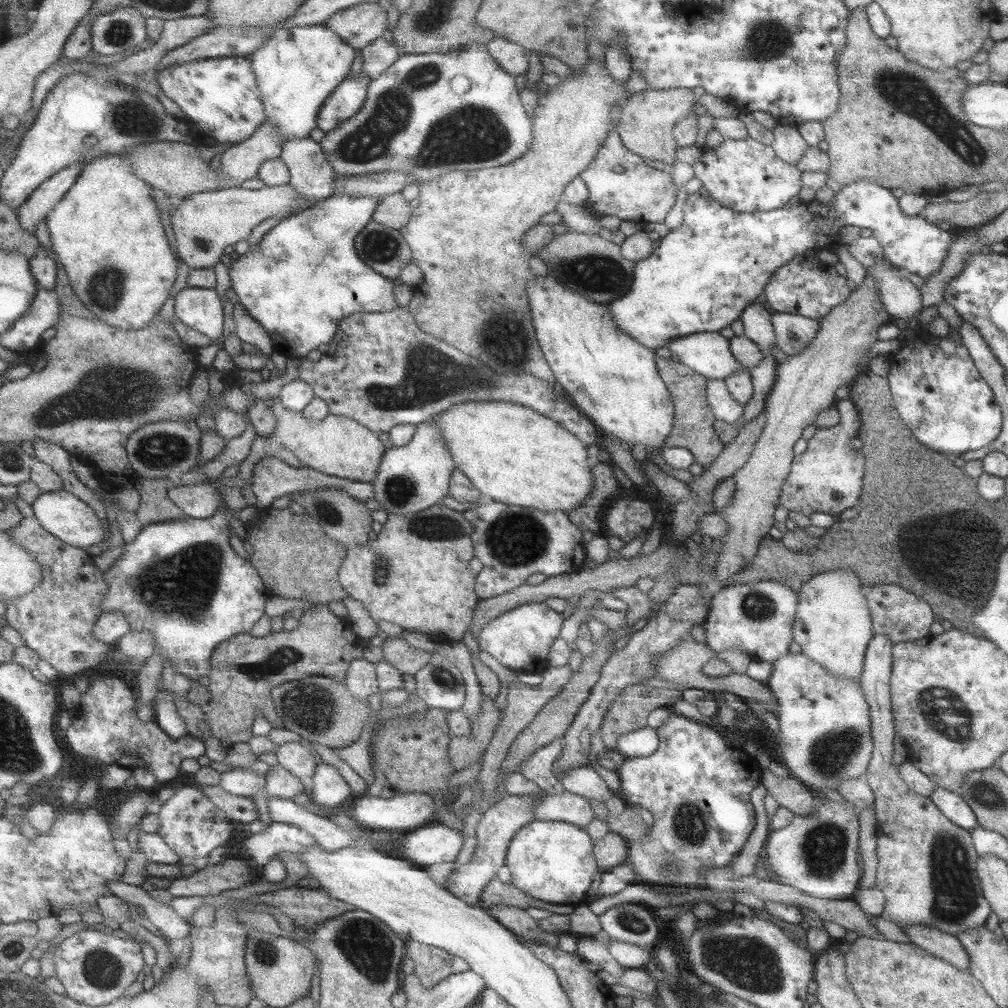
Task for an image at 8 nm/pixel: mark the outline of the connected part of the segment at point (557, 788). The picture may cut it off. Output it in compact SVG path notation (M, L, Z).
M557 738L549 742L547 746L539 748L533 756L518 764L518 771L536 782L541 788L547 790L547 794L564 793L566 788L561 784L559 778L556 778L553 764L563 756L563 740Z

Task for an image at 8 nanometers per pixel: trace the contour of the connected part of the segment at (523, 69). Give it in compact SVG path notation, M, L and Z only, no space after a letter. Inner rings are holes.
M496 36L491 42L488 42L488 47L495 60L498 60L498 63L507 69L507 72L517 77L526 74L529 70L528 52L522 44Z

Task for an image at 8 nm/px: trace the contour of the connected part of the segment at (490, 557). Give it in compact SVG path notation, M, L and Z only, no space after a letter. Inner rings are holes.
M493 501L490 504L477 505L462 512L467 520L475 525L473 536L476 557L482 562L483 568L477 574L476 591L482 599L498 597L522 584L528 582L532 574L562 575L578 573L584 570L588 558L585 544L583 544L582 528L579 528L564 510L557 512L543 512L536 508L505 504Z

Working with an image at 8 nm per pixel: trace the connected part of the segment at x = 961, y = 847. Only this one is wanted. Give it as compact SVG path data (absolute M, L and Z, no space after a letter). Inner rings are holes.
M873 634L868 640L863 672L858 680L869 710L872 754L863 778L866 779L874 794L875 819L877 819L876 881L875 887L883 891L886 905L881 916L901 925L927 925L957 936L959 931L985 924L991 912L987 899L983 896L976 873L978 854L974 849L969 830L955 825L932 804L930 797L915 794L898 775L898 766L893 764L893 716L891 716L889 680L892 666L892 644L888 636Z

